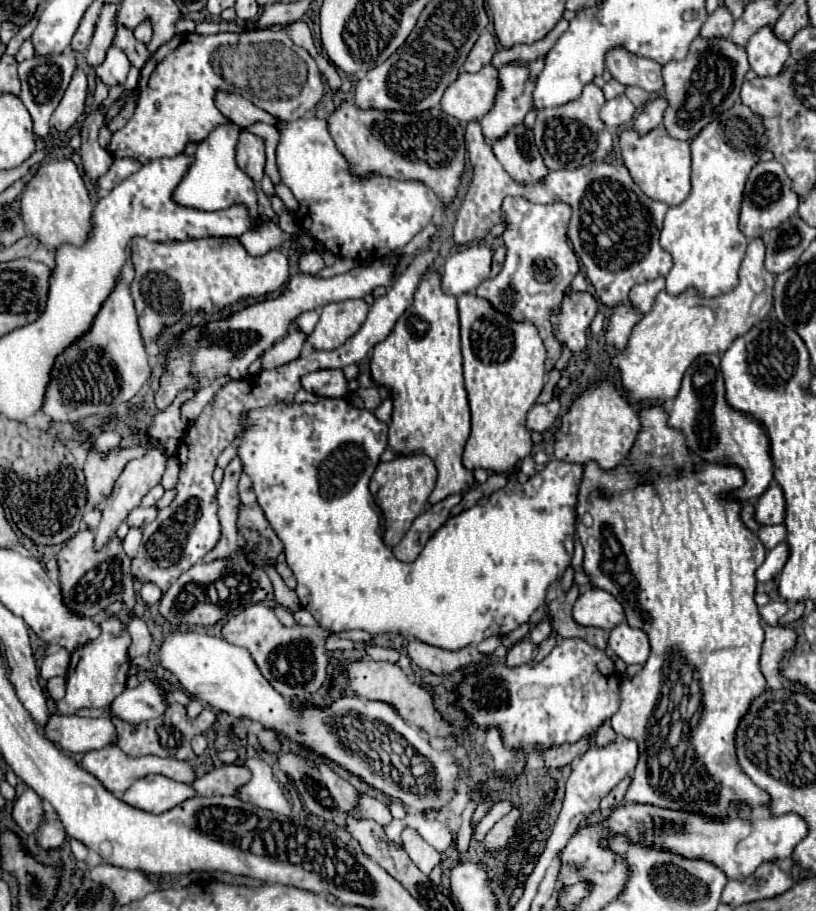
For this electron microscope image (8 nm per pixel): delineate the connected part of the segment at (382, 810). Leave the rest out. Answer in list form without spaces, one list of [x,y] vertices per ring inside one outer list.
[[[358,794],[358,804],[356,804],[356,814],[354,818],[364,818],[364,820],[374,820],[382,826],[386,826],[392,816],[388,812],[388,808],[374,796],[368,794]]]

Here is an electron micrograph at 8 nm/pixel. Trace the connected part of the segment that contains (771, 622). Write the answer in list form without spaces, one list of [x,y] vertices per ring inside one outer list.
[[[770,602],[766,606],[760,608],[760,618],[768,624],[768,626],[778,626],[778,620],[788,612],[788,604],[786,602]]]

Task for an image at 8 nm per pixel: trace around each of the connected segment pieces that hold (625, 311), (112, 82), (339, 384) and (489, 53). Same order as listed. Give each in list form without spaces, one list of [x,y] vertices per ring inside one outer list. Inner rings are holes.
[[[622,304],[620,308],[614,310],[614,314],[608,318],[608,328],[606,328],[606,342],[616,346],[618,350],[622,350],[628,342],[628,336],[632,332],[632,328],[636,326],[636,322],[642,318],[642,314],[638,314],[632,304]]]
[[[110,46],[106,60],[100,66],[96,66],[96,74],[106,86],[118,86],[118,84],[122,86],[126,82],[128,70],[130,70],[130,62],[126,54],[116,46]]]
[[[318,370],[304,376],[302,388],[326,398],[344,398],[348,382],[340,370]]]
[[[490,32],[480,34],[478,42],[474,44],[474,48],[470,50],[470,54],[468,54],[466,62],[464,62],[464,70],[466,72],[478,72],[482,66],[490,64],[494,52],[496,52],[496,42],[494,42],[492,34]]]

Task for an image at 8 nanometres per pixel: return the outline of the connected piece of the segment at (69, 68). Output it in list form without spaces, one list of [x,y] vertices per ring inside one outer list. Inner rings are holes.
[[[52,54],[52,56],[34,56],[30,60],[24,60],[18,66],[18,78],[22,84],[20,100],[28,108],[32,120],[34,120],[34,134],[40,138],[46,138],[50,132],[50,116],[60,104],[60,98],[64,96],[64,90],[68,88],[68,82],[76,70],[76,60],[72,54]]]

